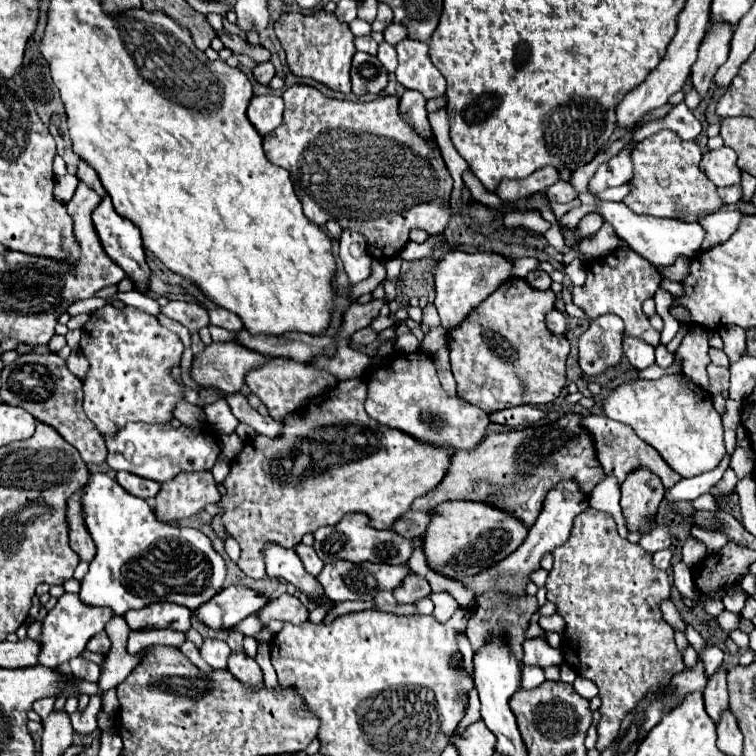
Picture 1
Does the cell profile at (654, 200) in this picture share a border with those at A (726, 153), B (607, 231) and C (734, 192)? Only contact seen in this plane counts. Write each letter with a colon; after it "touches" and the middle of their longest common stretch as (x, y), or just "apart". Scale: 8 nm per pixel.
A: touches (703, 171)
B: apart
C: touches (721, 196)

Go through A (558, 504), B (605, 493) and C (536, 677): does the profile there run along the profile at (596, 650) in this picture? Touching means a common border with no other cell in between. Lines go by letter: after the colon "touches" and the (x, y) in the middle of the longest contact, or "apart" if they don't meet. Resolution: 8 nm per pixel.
A: touches (569, 532)
B: touches (611, 517)
C: apart

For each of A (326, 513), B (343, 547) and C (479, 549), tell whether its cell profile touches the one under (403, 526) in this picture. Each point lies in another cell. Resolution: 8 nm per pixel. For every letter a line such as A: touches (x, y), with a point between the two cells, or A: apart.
A: touches (399, 517)
B: touches (403, 536)
C: touches (427, 524)

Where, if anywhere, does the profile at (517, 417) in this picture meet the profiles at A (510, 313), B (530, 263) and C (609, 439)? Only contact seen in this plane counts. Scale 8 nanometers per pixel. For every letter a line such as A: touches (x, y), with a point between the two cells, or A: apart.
A: touches (514, 406)
B: apart
C: apart

